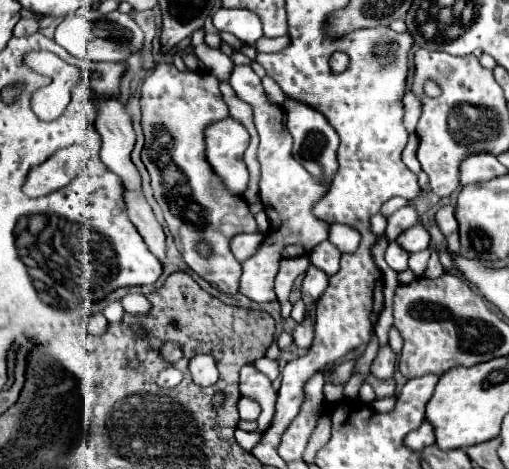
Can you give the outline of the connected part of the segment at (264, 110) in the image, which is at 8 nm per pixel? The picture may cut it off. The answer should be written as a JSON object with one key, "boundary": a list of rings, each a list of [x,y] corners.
{"boundary":[[[236,65],[232,75],[230,75],[230,87],[236,91],[236,95],[250,103],[253,111],[253,121],[260,135],[260,147],[258,147],[258,161],[262,167],[262,177],[260,177],[260,201],[264,205],[264,211],[270,219],[270,231],[256,251],[254,257],[242,263],[242,277],[240,277],[240,293],[246,295],[248,299],[256,303],[264,301],[276,301],[274,293],[274,279],[278,273],[278,263],[284,257],[296,257],[296,255],[306,255],[310,253],[318,243],[328,239],[330,225],[314,215],[314,205],[316,201],[326,195],[324,187],[316,183],[296,163],[292,157],[292,135],[286,129],[286,119],[284,119],[284,109],[268,103],[268,97],[262,89],[261,78],[252,71],[250,65]]]}

